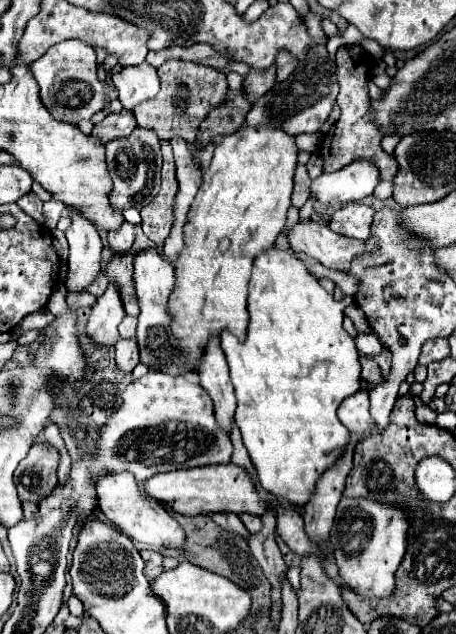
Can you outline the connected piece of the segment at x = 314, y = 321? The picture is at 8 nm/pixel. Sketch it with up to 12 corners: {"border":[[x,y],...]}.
{"border":[[293,249],[253,261],[221,333],[259,483],[305,505],[361,365]]}

